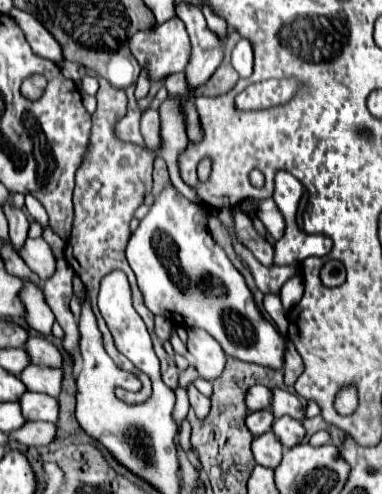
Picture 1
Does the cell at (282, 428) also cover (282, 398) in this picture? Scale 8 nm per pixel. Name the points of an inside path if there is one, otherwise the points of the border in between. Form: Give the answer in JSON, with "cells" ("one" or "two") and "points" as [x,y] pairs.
{"cells":"two","points":[[274,419],[282,418],[283,416],[290,416],[295,420],[301,421]]}

